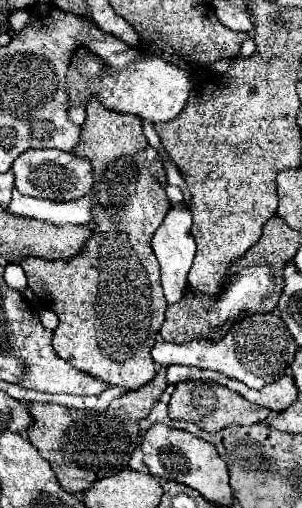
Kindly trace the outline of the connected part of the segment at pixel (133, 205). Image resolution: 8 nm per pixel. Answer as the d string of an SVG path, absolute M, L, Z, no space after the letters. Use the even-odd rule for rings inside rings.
M96 99L86 105L86 123L82 125L80 143L72 151L92 163L94 177L94 207L92 221L94 231L84 243L84 249L70 259L34 259L24 257L20 261L28 285L40 297L40 303L58 315L58 327L54 329L54 349L62 359L68 359L76 369L104 379L110 385L126 389L138 389L152 381L156 375L156 363L150 355L152 343L164 323L166 299L160 285L160 265L150 247L150 239L170 209L166 197L166 173L156 149L152 149L142 133L142 119L136 115L122 115L106 109Z

